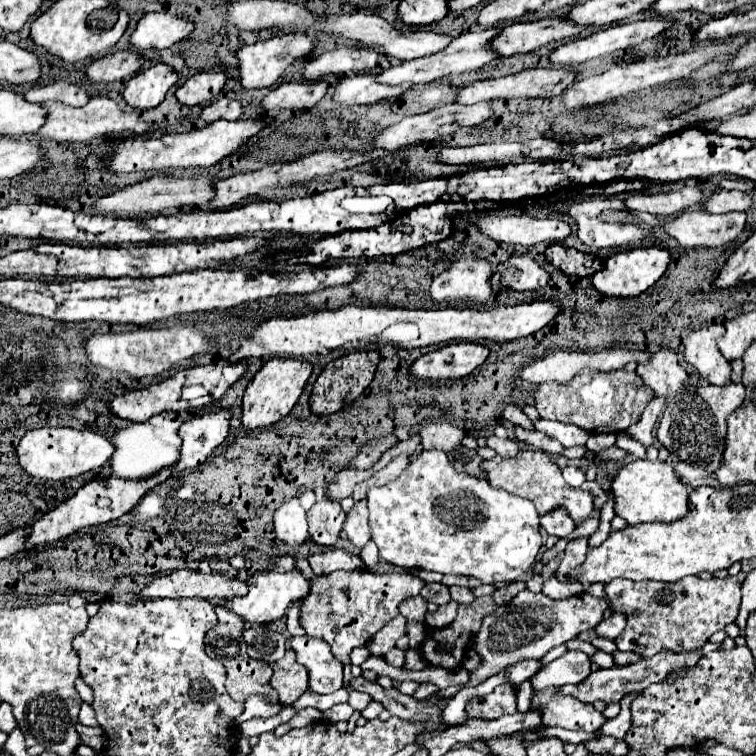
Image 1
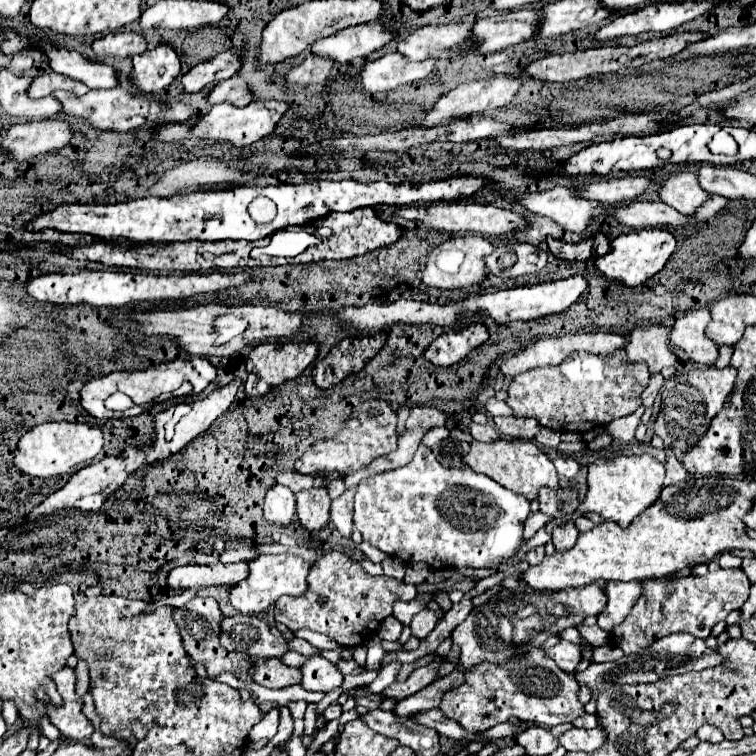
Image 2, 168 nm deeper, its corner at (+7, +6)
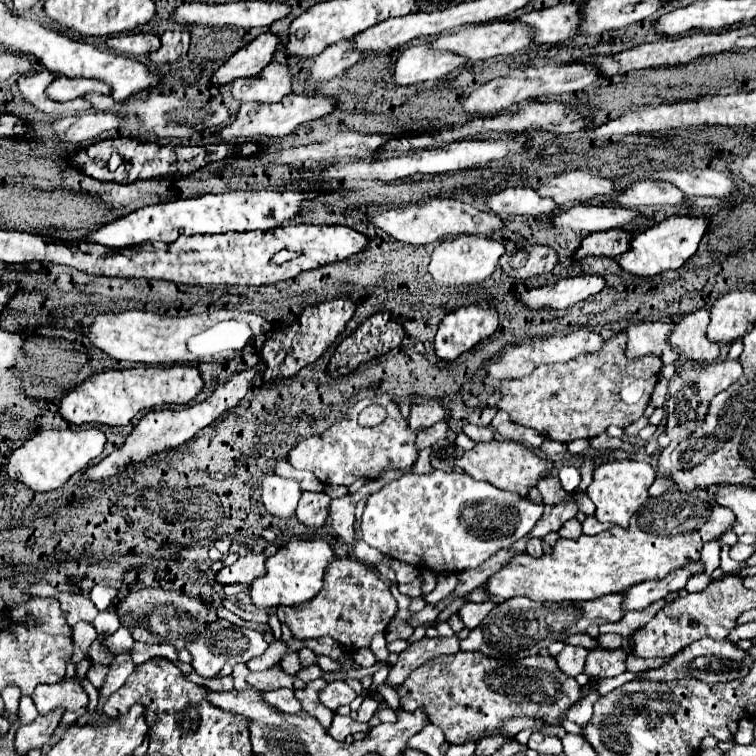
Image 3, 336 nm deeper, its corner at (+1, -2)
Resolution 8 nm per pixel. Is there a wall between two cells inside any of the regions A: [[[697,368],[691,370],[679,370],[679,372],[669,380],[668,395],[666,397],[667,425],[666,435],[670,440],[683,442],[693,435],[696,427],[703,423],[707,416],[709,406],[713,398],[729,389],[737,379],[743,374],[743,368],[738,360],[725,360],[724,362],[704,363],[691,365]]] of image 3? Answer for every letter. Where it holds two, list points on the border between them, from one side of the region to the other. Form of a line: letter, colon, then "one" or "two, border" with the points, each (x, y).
A: one

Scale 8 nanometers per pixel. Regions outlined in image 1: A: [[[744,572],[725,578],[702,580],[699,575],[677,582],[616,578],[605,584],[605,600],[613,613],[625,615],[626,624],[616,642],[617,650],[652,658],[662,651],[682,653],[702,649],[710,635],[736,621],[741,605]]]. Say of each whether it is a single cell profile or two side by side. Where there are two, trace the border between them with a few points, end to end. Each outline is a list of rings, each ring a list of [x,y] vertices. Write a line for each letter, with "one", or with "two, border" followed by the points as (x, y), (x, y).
A: one

